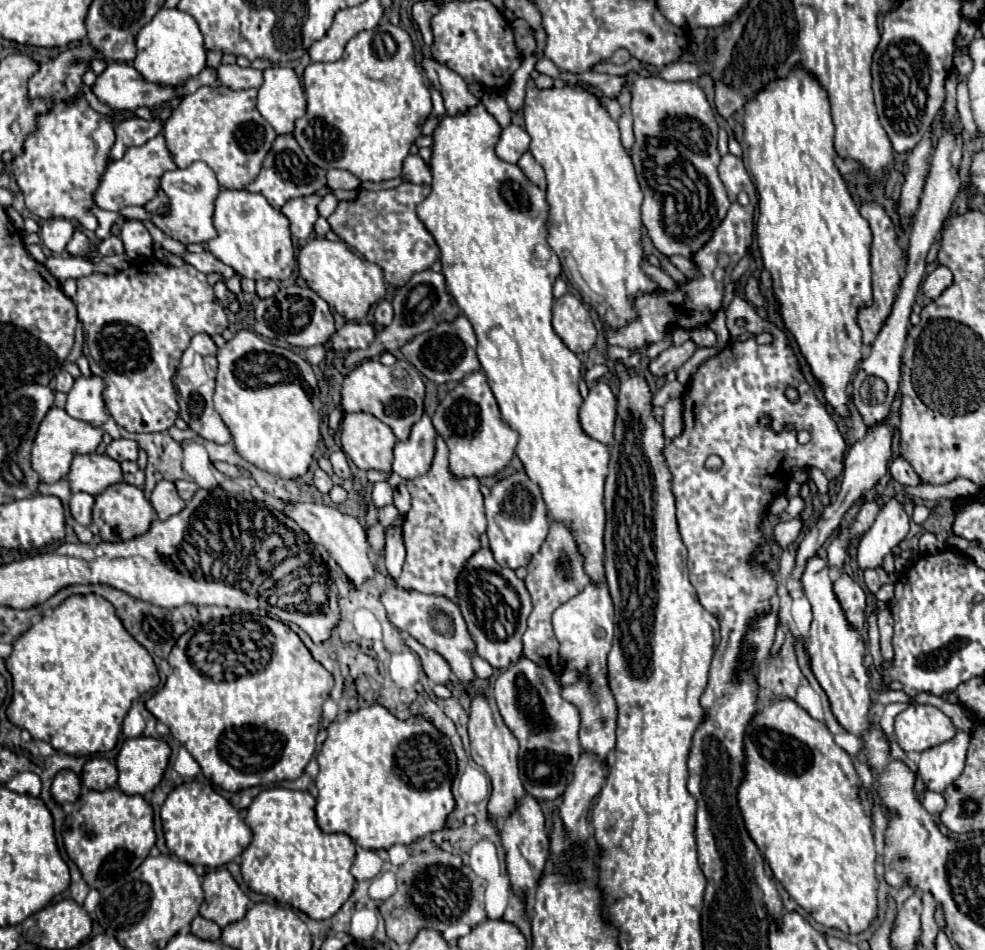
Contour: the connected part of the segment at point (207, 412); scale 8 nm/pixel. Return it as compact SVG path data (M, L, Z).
M196 334L190 340L190 346L182 354L182 360L176 368L174 384L178 390L178 404L180 404L180 418L192 428L198 436L204 440L212 440L216 444L228 444L232 440L232 434L228 432L228 426L220 420L220 414L212 406L212 394L216 386L216 344L208 334Z

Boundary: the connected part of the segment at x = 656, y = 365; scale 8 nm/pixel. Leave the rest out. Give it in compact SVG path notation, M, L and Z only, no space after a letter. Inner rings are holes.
M688 340L682 346L670 346L650 364L650 372L656 376L664 376L670 370L678 370L696 350L698 350L698 346L694 344L694 340Z

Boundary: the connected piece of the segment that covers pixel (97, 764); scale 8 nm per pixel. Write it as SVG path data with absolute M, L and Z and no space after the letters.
M90 758L82 770L82 784L92 790L106 790L118 780L118 768L106 758Z

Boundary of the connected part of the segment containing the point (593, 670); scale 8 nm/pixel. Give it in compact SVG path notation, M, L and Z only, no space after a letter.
M590 582L578 596L562 604L552 614L554 634L560 642L560 656L564 658L566 668L580 670L580 680L562 690L564 700L578 706L582 724L580 724L580 744L582 750L594 752L606 762L606 754L614 748L614 730L616 730L616 702L608 688L606 678L606 656L612 648L614 636L614 604L608 592L608 584Z

